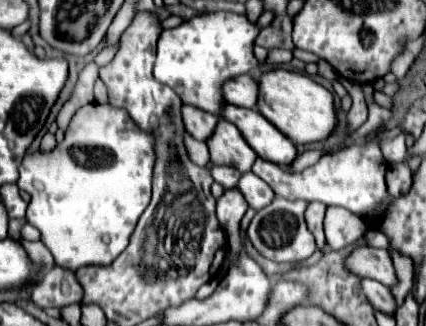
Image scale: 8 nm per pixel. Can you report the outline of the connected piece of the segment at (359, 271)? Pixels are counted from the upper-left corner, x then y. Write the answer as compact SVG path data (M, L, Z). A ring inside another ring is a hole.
M357 246L345 258L345 264L347 264L347 272L351 272L359 278L373 278L385 286L397 284L389 250Z

